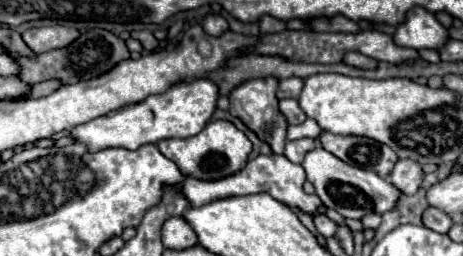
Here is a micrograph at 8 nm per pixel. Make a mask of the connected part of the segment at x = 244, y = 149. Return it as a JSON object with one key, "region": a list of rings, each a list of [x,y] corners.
{"region":[[[210,120],[196,136],[168,138],[158,142],[158,148],[166,158],[170,158],[180,168],[184,176],[192,176],[198,180],[220,180],[240,172],[246,166],[248,156],[252,152],[252,142],[232,122]]]}

